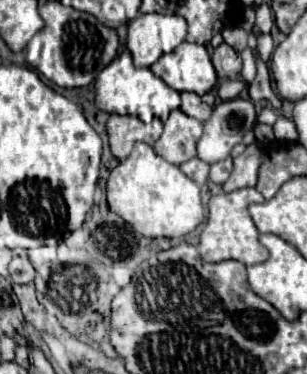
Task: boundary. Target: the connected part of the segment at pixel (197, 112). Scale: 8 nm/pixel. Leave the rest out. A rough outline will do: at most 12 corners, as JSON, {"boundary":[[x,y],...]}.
{"boundary":[[180,93],[180,109],[198,121],[212,115],[196,93]]}

